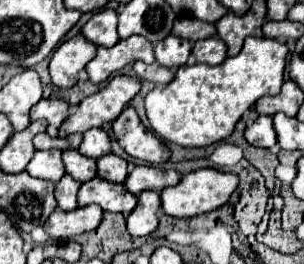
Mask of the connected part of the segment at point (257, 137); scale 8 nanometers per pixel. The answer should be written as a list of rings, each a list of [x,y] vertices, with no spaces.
[[[258,115],[256,121],[250,123],[250,127],[246,129],[246,141],[254,147],[264,147],[264,149],[276,145],[276,131],[272,125],[272,117]]]

